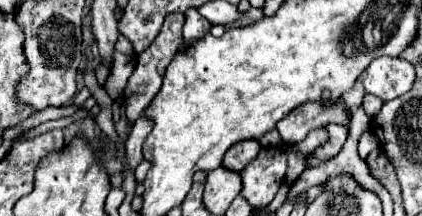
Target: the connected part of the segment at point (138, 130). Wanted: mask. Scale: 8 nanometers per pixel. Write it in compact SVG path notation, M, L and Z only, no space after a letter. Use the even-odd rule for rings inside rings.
M143 114L143 116L133 124L133 128L131 128L131 132L129 132L129 138L127 138L125 146L127 146L127 164L129 164L131 170L135 170L135 168L139 166L139 162L143 160L141 146L143 146L143 142L145 142L145 138L149 136L151 128L153 128L151 118L149 118L147 114Z

